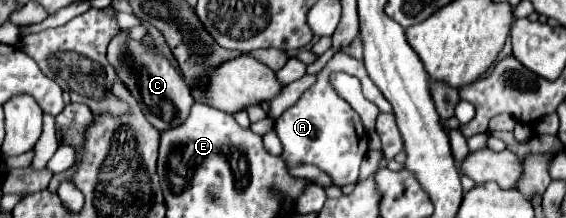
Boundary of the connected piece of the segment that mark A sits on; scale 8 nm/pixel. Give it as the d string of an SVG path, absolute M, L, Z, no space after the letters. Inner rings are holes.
M341 50L317 74L317 82L309 90L305 90L303 96L275 120L275 132L283 144L281 158L283 158L285 166L291 168L291 166L313 164L319 170L327 172L337 186L357 182L359 164L361 164L363 156L367 154L365 128L359 124L359 114L351 106L347 106L347 102L335 92L335 88L329 82L329 74L341 72L341 70L361 78L363 94L367 94L367 100L377 104L381 112L391 112L389 100L385 96L381 96L379 88L371 82L371 78L365 72L363 62Z

